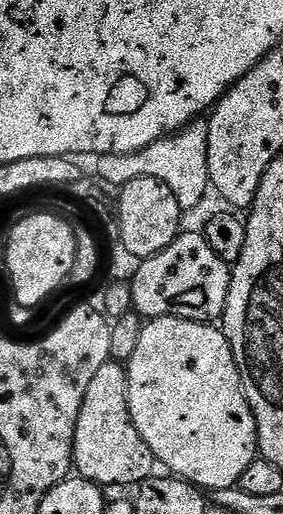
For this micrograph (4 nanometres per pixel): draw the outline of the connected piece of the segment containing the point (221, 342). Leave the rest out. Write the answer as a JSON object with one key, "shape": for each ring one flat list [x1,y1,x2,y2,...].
{"shape":[[152,318,143,325,140,332,140,341,136,343,136,352,132,352,129,363,126,366,128,376,128,408,132,420,136,424,136,432,148,444,148,448,153,452,155,459,167,466,171,475,180,477,193,486,198,487,203,492,213,492,215,490,233,490,238,485,240,476,244,476,244,468,252,464,254,459,259,457,258,449,258,429,252,408,246,399,246,393,242,387,242,377,238,371,236,360,232,356,232,348,228,344,226,335,222,333,217,325,208,322,193,322,183,318]]}

